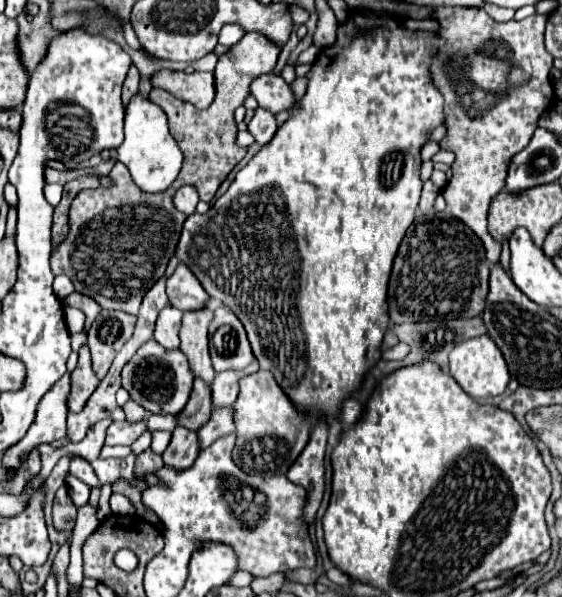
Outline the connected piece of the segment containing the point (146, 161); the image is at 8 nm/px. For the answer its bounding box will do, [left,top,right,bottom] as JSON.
[116,92,182,192]

